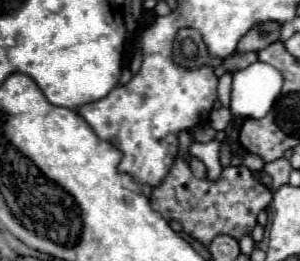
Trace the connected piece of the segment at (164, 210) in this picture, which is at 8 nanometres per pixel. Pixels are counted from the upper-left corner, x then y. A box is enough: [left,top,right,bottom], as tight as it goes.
[151,157,273,245]

